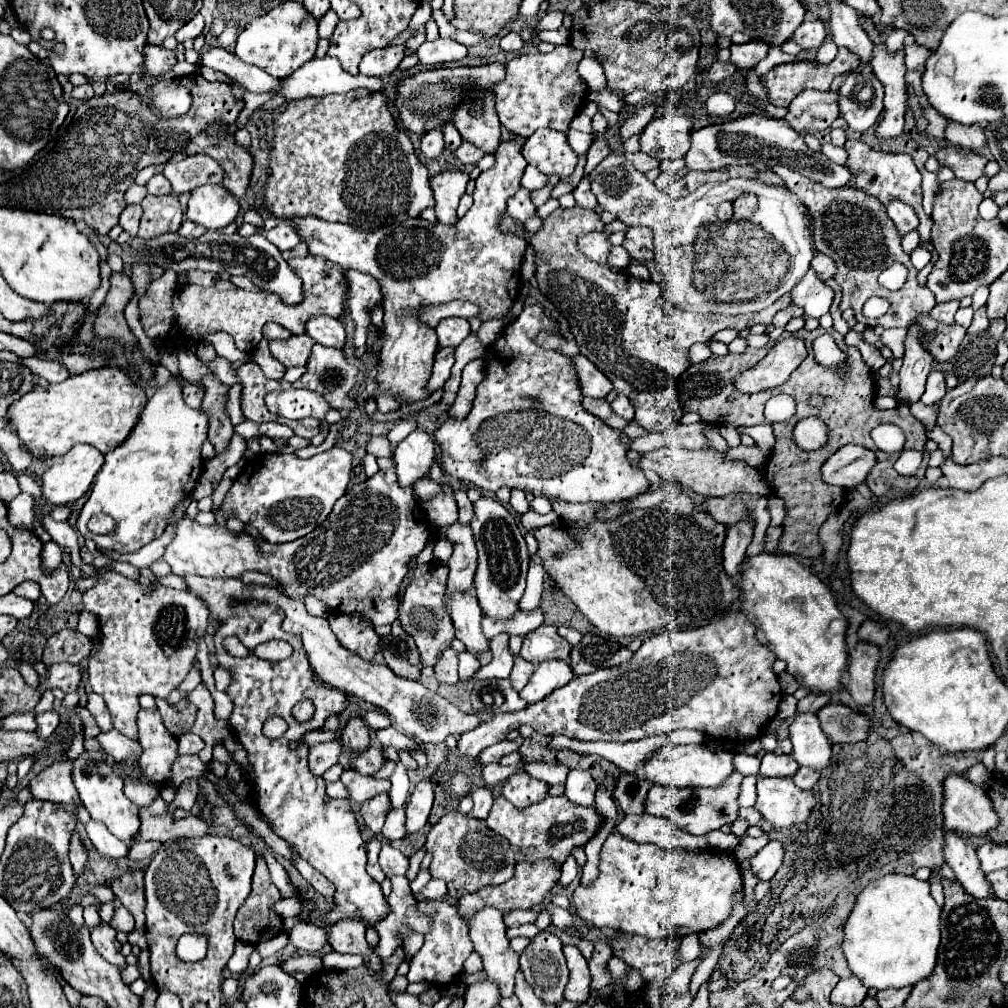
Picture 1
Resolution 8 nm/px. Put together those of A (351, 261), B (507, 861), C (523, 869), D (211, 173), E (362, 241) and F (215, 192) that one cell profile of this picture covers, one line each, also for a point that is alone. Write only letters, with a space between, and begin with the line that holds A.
A E
B
C
D
F

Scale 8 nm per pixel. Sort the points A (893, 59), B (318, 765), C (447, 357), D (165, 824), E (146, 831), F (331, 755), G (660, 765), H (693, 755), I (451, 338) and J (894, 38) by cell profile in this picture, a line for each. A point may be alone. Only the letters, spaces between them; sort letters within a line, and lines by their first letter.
A
B F
C
D E
G H
I
J

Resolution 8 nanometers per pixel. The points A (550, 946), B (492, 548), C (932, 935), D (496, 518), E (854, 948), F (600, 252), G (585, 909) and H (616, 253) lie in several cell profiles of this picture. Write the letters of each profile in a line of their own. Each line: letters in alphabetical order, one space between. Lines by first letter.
A
B D
C E
F
G
H

